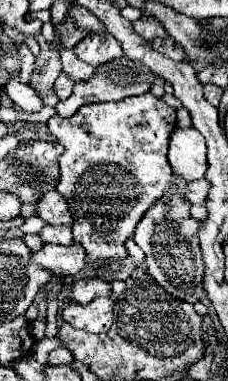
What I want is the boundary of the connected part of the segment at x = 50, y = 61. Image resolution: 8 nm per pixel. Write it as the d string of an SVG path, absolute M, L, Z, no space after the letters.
M41 32L35 36L40 46L40 56L36 58L36 70L32 74L30 86L40 94L42 102L46 106L56 106L58 104L58 96L54 94L52 86L54 80L58 78L58 74L62 72L62 62L60 62L60 48L62 44L50 44L47 42Z

